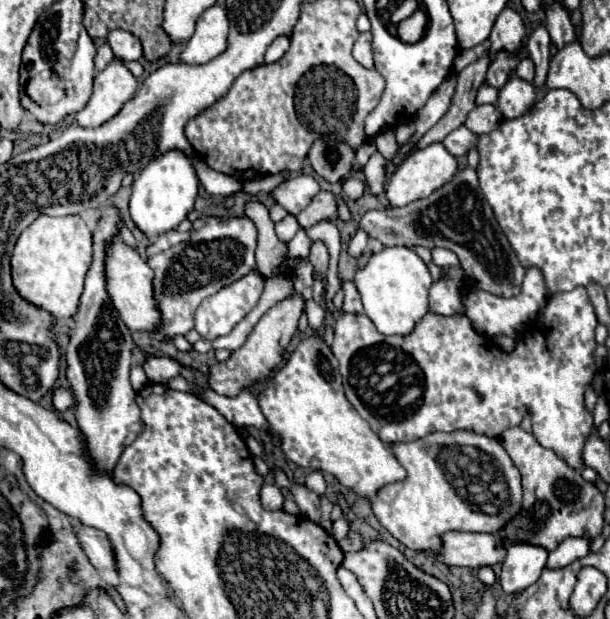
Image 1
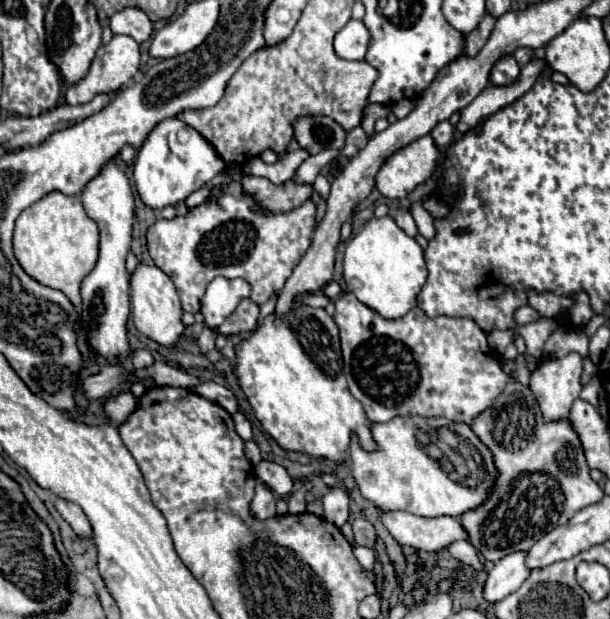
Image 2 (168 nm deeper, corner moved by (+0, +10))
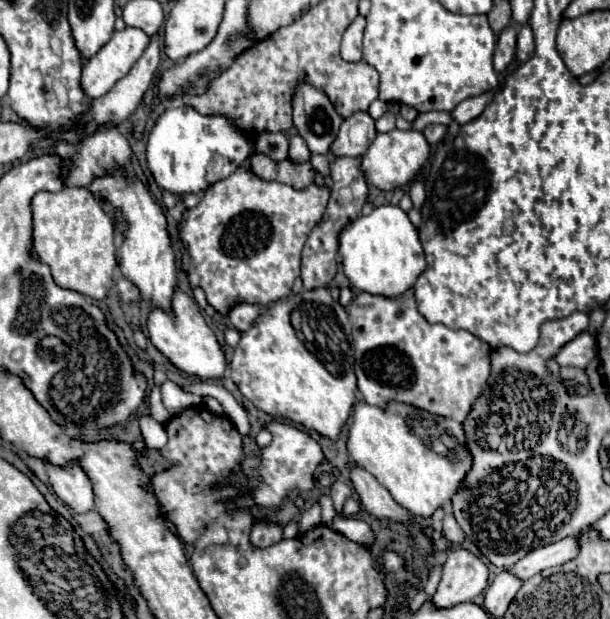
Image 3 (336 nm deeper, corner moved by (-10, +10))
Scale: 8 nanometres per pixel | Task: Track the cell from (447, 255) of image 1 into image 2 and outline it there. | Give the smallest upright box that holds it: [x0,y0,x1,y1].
[410,200,436,238]

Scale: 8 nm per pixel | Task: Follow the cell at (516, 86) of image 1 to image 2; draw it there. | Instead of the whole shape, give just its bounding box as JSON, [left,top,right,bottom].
[490,54,520,86]

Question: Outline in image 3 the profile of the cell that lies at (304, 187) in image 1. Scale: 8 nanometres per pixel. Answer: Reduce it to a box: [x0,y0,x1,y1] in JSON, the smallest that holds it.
[332,114,376,158]

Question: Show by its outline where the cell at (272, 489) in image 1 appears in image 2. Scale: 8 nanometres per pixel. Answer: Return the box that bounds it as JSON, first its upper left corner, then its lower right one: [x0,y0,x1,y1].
[250,482,276,520]

